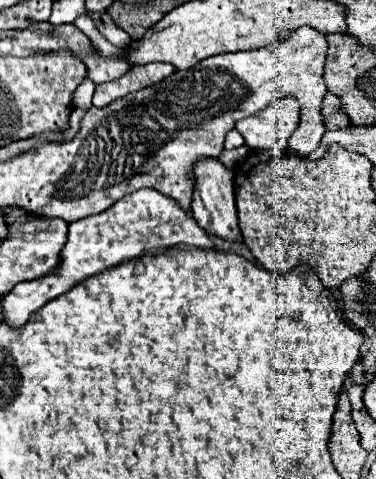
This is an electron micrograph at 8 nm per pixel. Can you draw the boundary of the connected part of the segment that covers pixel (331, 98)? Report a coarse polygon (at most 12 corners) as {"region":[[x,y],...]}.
{"region":[[327,93],[321,113],[327,129],[349,127],[339,97]]}

